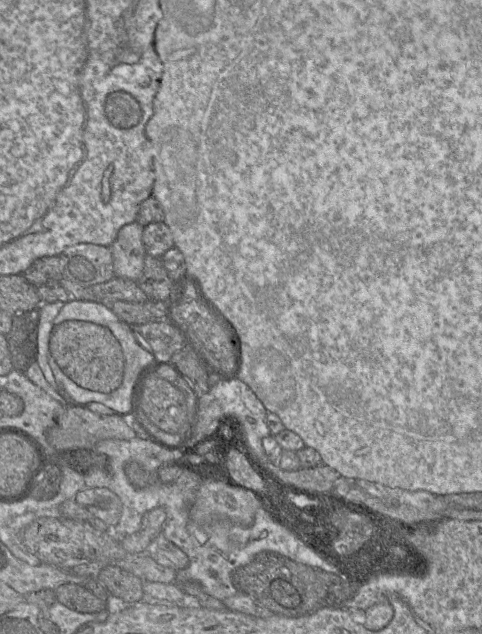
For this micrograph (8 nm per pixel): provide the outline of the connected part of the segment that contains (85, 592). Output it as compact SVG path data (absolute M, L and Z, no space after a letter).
M63 584L55 590L58 602L80 613L98 613L107 608L106 601L96 597L83 585Z

